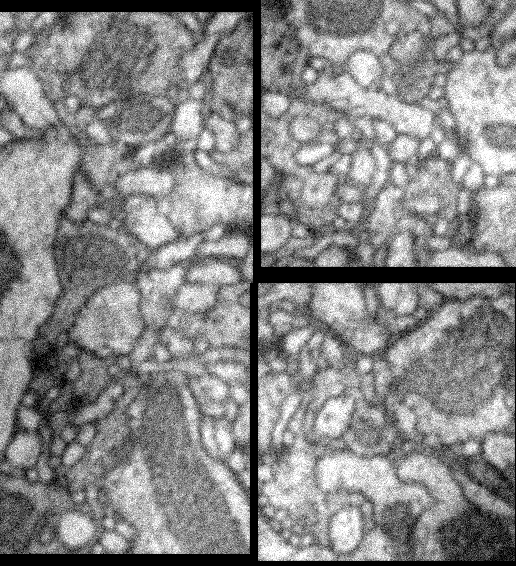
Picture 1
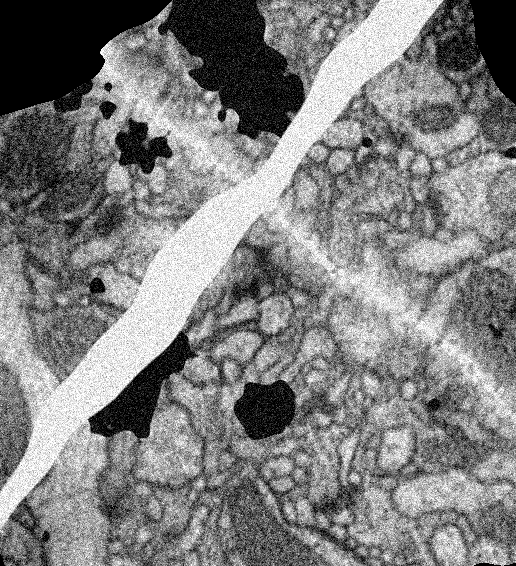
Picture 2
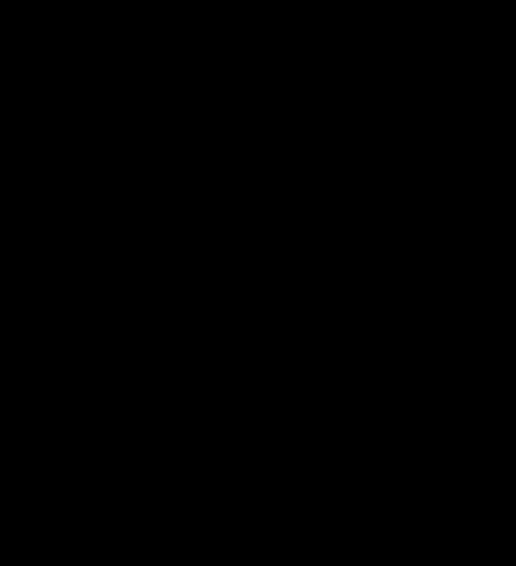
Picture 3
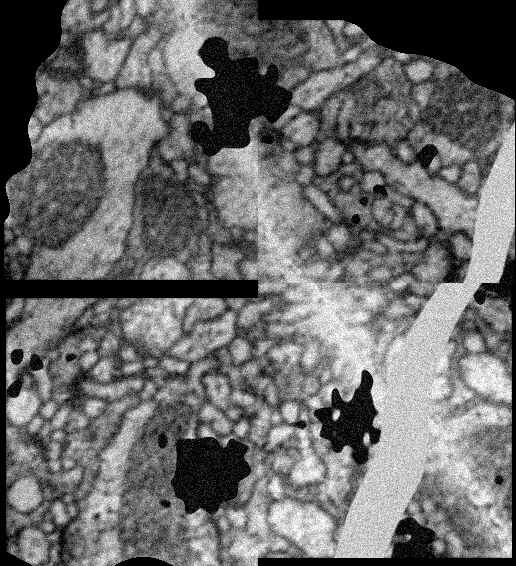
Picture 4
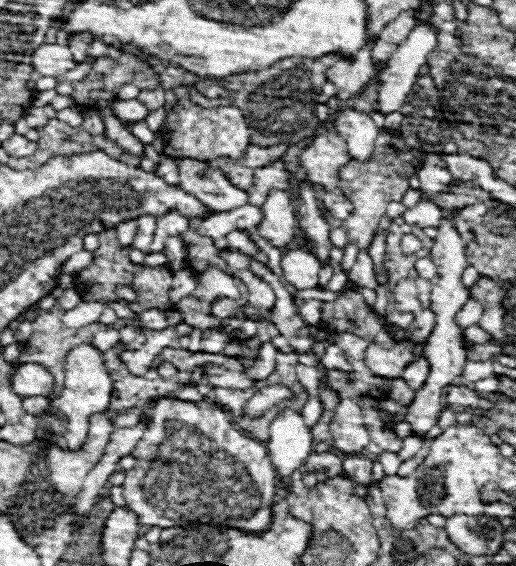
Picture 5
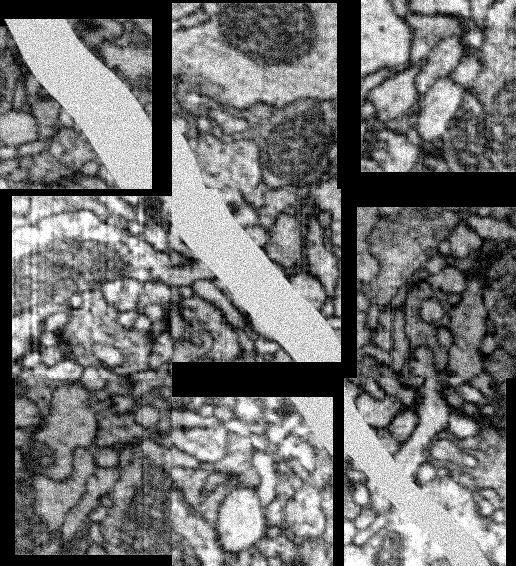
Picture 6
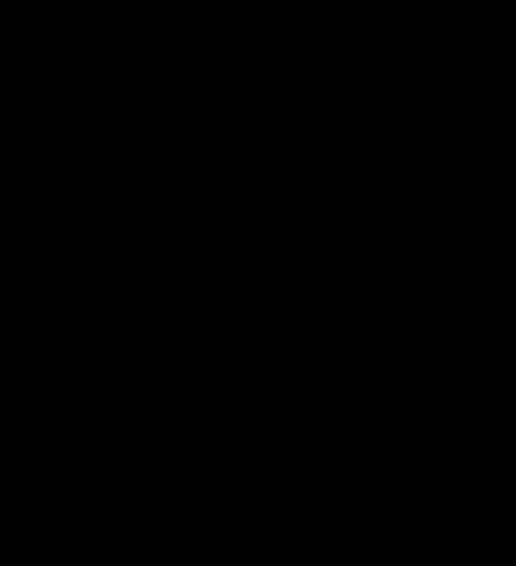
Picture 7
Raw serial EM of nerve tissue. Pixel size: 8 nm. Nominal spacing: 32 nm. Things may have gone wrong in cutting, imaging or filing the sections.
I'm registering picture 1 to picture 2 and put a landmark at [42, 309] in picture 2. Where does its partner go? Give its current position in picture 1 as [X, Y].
[71, 217]

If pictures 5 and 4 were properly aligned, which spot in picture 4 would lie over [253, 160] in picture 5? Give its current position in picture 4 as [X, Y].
[201, 267]

